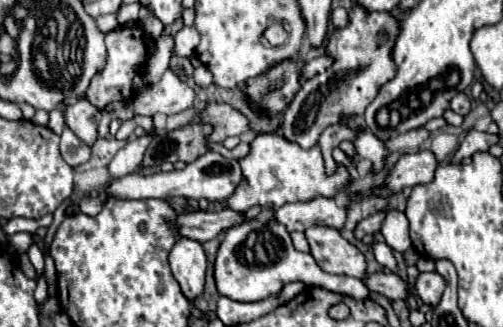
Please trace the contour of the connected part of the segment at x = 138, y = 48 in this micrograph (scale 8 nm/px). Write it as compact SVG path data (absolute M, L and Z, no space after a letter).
M139 25L117 27L115 31L105 35L105 45L107 45L105 67L95 73L87 89L87 101L93 103L97 109L105 109L107 105L117 101L133 101L135 99L133 79L137 73L147 71L147 61L155 51L155 43L145 35L145 31Z

